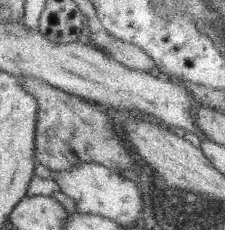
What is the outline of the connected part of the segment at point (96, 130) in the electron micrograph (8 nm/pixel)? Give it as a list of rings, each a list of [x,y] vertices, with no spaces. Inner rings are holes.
[[[20,77],[22,86],[26,91],[30,91],[32,96],[36,96],[38,100],[38,119],[36,130],[36,154],[34,154],[37,163],[48,168],[52,173],[70,170],[78,166],[81,161],[94,162],[106,168],[120,172],[120,170],[133,169],[133,164],[136,164],[136,156],[134,162],[129,157],[133,154],[132,150],[127,150],[123,145],[123,140],[119,140],[114,134],[112,121],[107,121],[108,116],[103,111],[103,106],[96,101],[87,101],[86,99],[70,93],[70,98],[67,91],[55,88],[54,86],[36,78]]]

